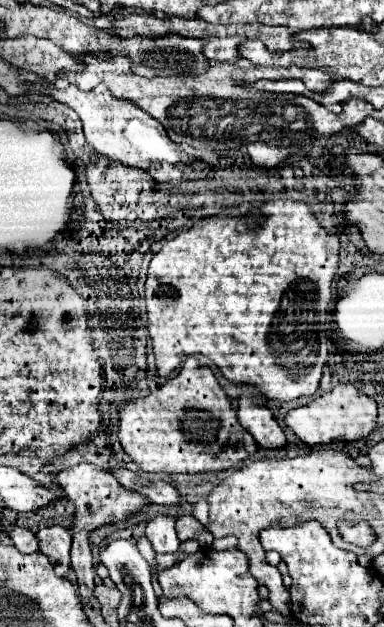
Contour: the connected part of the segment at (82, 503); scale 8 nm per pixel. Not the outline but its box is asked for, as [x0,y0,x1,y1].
[58,464,148,606]

